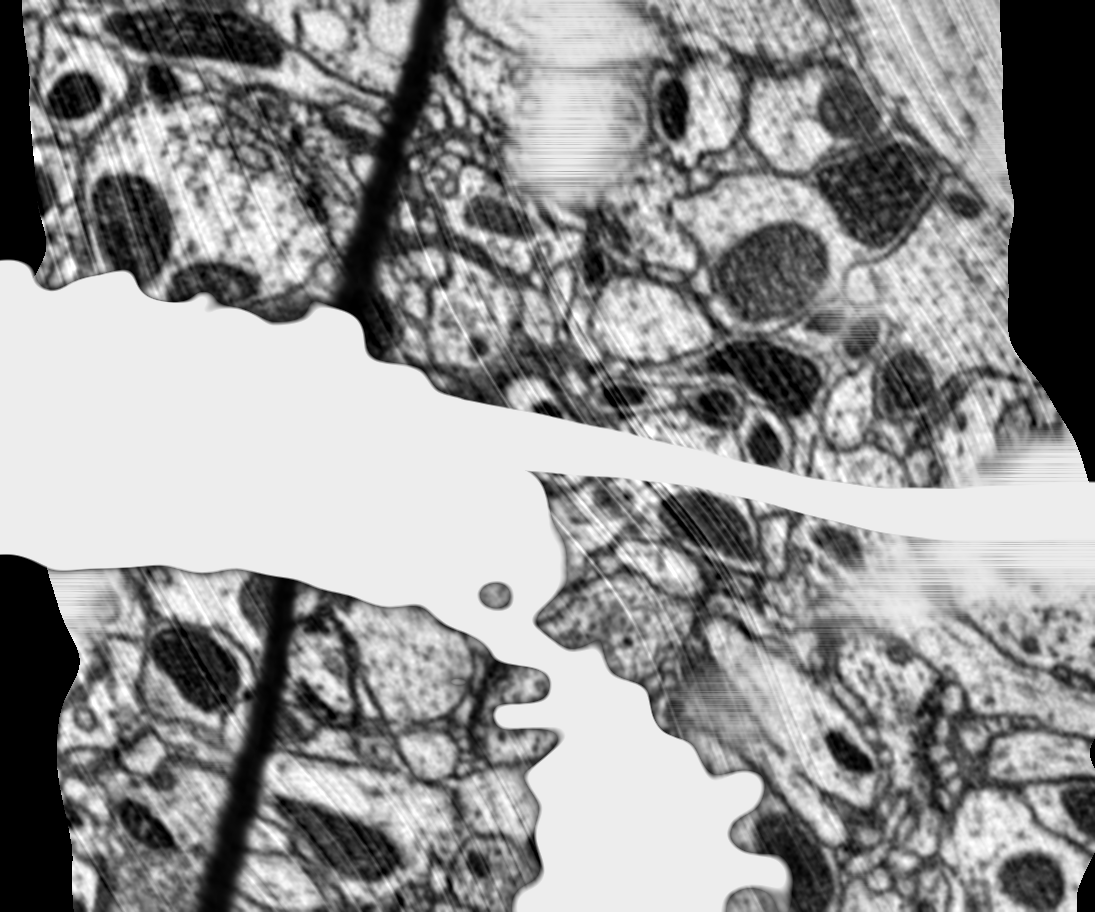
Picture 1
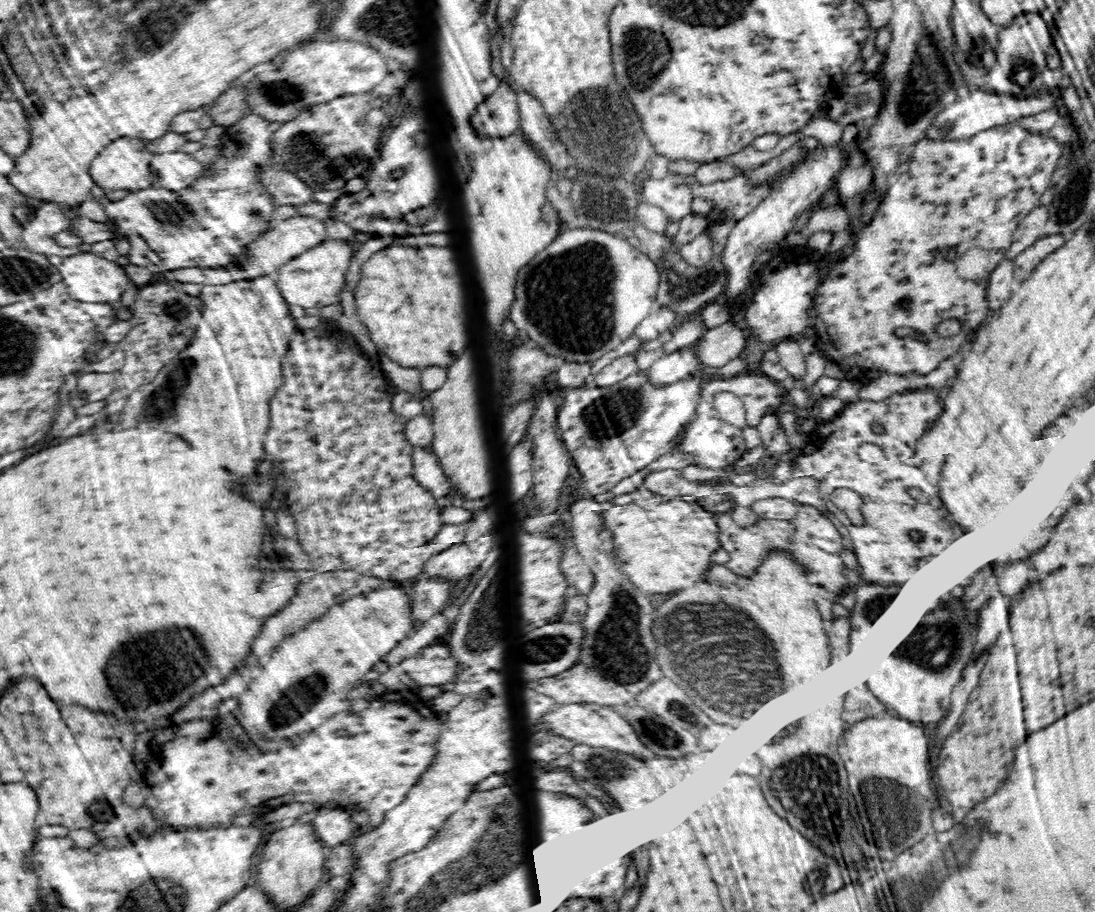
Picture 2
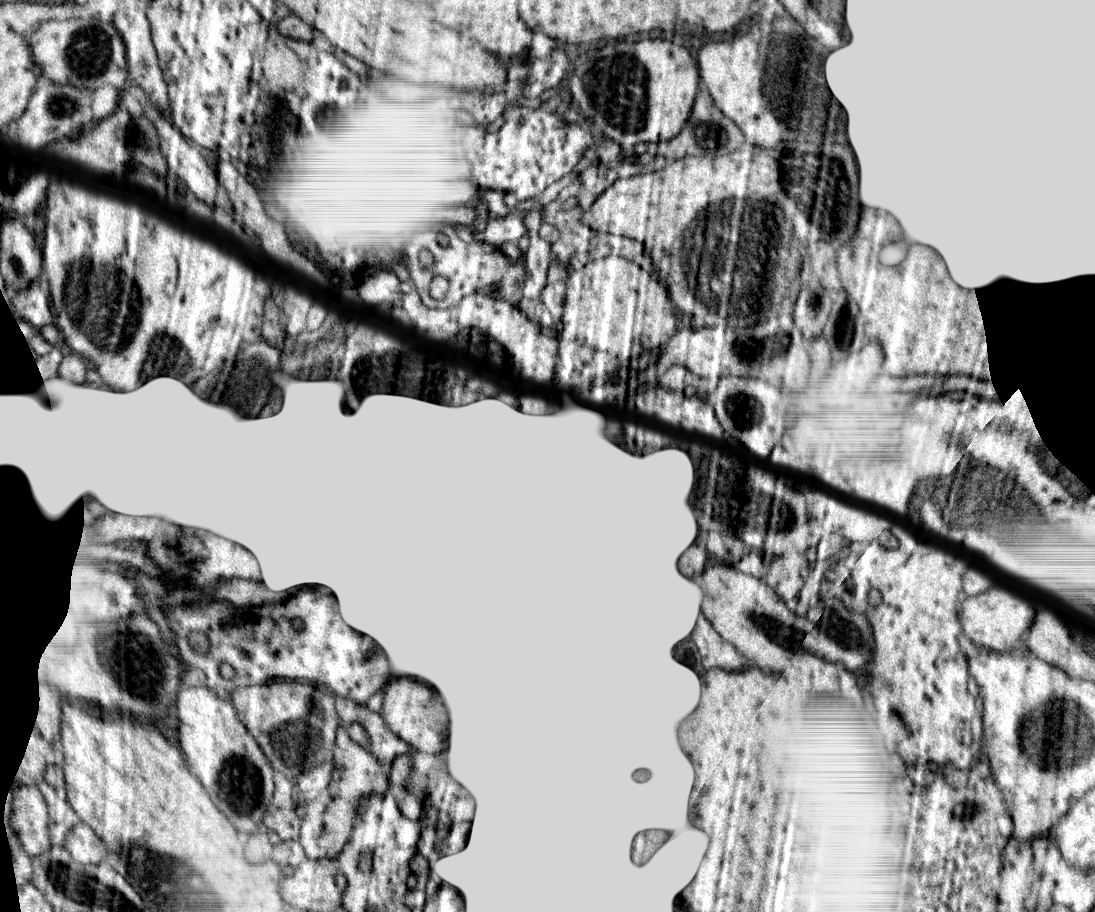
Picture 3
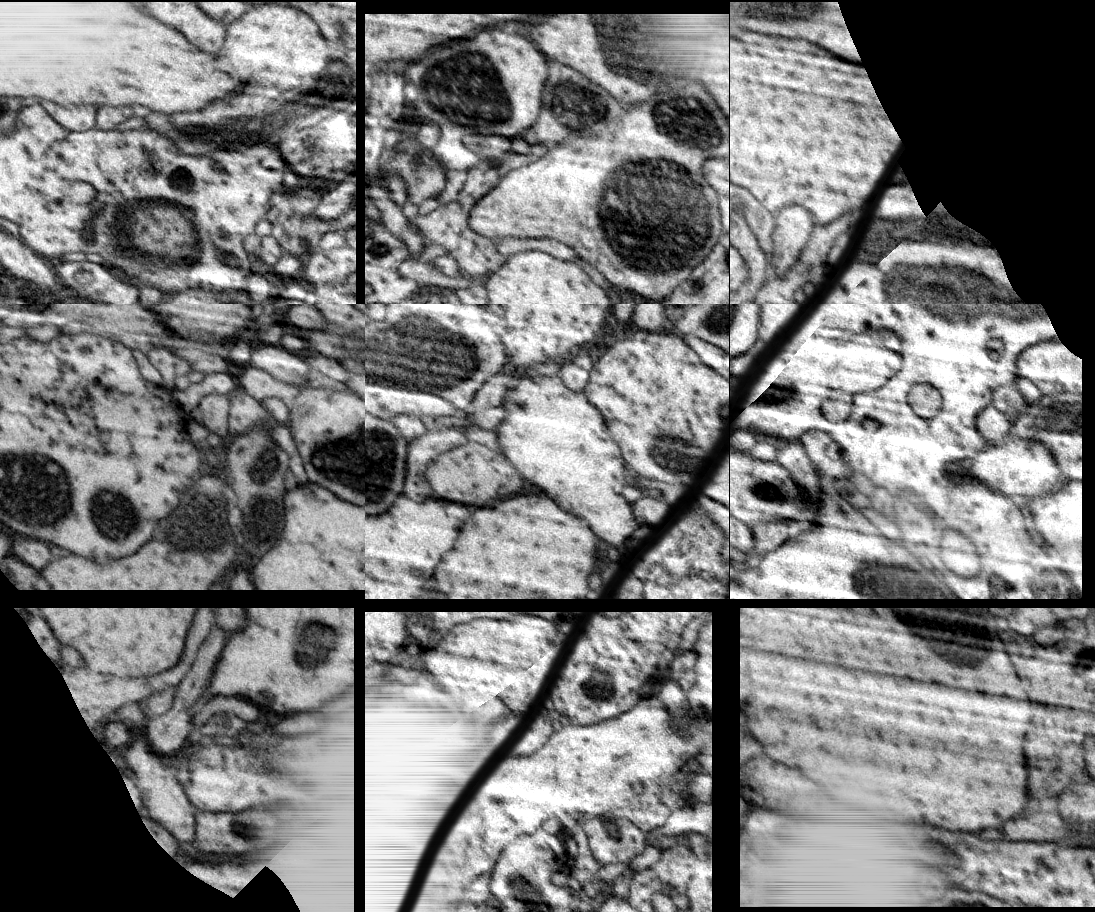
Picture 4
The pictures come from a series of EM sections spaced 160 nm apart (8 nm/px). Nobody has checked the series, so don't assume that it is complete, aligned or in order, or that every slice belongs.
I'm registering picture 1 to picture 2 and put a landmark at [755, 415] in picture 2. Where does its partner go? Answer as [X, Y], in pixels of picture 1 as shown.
[475, 171]

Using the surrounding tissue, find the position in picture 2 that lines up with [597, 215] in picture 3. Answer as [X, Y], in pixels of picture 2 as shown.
[792, 540]

